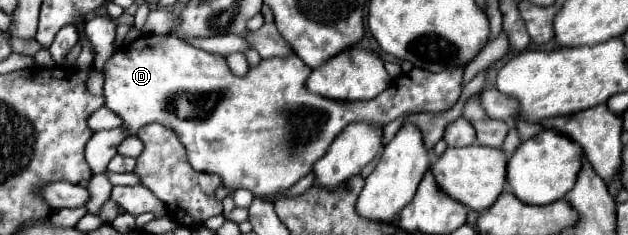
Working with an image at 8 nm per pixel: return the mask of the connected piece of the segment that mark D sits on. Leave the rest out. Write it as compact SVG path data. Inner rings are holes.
M143 33L143 37L135 39L129 45L123 45L111 59L107 59L103 73L105 107L119 115L123 125L115 131L97 131L87 141L85 159L93 173L103 173L107 169L107 163L117 155L117 147L123 139L137 135L143 125L157 121L177 133L179 141L187 149L187 159L195 171L215 173L227 187L245 187L255 197L273 195L277 191L289 189L299 179L303 179L311 171L313 163L327 153L333 139L349 123L369 123L375 127L385 127L405 113L443 113L459 101L463 83L463 67L453 67L439 73L415 67L411 69L411 73L393 79L387 91L383 91L383 95L379 95L377 99L371 99L367 103L333 103L331 99L319 99L319 95L311 95L305 89L309 67L297 55L263 59L257 67L251 67L247 75L237 77L227 67L225 57L201 51L185 41L179 41L173 35L153 33Z

